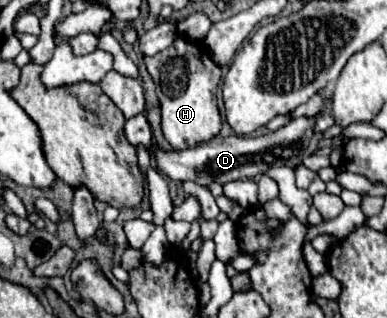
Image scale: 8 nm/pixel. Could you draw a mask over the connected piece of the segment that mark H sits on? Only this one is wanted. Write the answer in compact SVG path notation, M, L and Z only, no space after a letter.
M178 37L166 53L162 51L154 57L144 57L144 65L154 79L156 95L162 107L162 131L172 149L190 149L220 133L222 119L216 105L220 67L210 59L202 45L196 45L186 37Z

